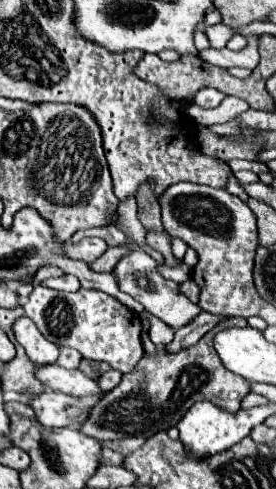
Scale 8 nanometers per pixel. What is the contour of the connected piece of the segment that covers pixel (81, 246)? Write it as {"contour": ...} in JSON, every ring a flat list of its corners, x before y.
{"contour":[[83,238,79,244,73,244,73,242,63,244,63,252,71,260,81,260,87,264,97,260,105,250,107,250,107,244,101,238]]}

